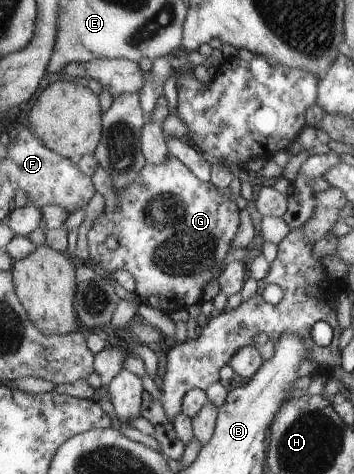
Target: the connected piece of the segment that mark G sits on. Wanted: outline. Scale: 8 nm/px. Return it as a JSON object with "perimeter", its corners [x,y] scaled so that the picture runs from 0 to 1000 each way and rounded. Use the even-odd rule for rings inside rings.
{"perimeter":[[[480,329],[460,344],[410,346],[387,365],[381,382],[331,411],[331,437],[319,449],[291,445],[268,458],[246,498],[251,540],[263,563],[297,578],[331,568],[353,568],[384,593],[384,622],[398,637],[438,648],[449,656],[472,656],[494,667],[523,660],[537,643],[568,641],[579,605],[602,584],[619,580],[630,546],[653,525],[653,508],[675,483],[675,437],[664,418],[636,420],[624,403],[590,384],[568,382],[517,348],[506,335]],[[308,500],[331,504],[331,525],[302,525],[297,508]]]}

